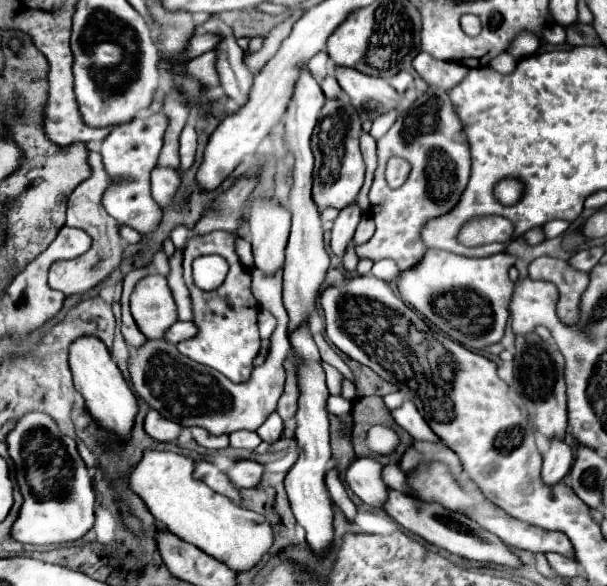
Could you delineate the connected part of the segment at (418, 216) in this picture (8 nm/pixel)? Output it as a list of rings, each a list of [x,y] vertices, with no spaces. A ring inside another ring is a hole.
[[[420,52],[412,60],[412,66],[428,82],[428,92],[424,98],[416,98],[406,112],[400,112],[394,126],[378,140],[378,168],[370,188],[370,212],[376,222],[376,232],[366,244],[356,246],[360,258],[392,258],[396,260],[398,268],[412,268],[418,264],[426,252],[426,246],[418,236],[422,224],[434,216],[450,212],[470,178],[468,142],[450,98],[446,96],[448,88],[464,80],[468,68],[458,62],[436,60],[426,52]],[[390,156],[406,158],[412,166],[408,182],[396,190],[392,190],[384,180],[386,160]]]

